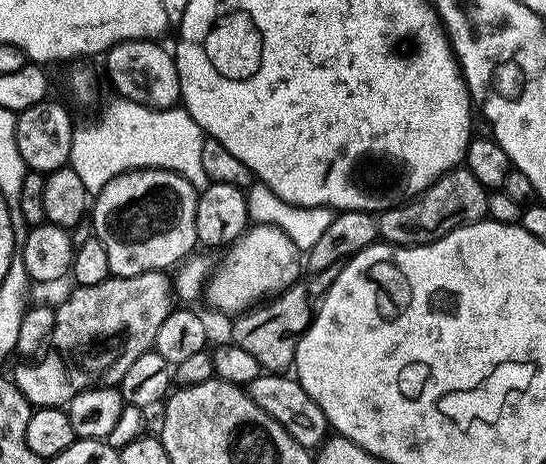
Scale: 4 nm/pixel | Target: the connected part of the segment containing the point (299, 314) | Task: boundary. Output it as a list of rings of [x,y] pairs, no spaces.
[[[337,261],[331,267],[315,271],[307,277],[307,280],[310,277],[308,284],[304,280],[294,283],[266,303],[237,315],[233,319],[234,324],[230,332],[231,341],[240,348],[244,348],[244,352],[252,352],[259,367],[270,372],[289,371],[294,364],[295,348],[298,346],[299,336],[307,329],[313,318],[312,292],[325,293],[340,276],[343,264],[344,262]]]

